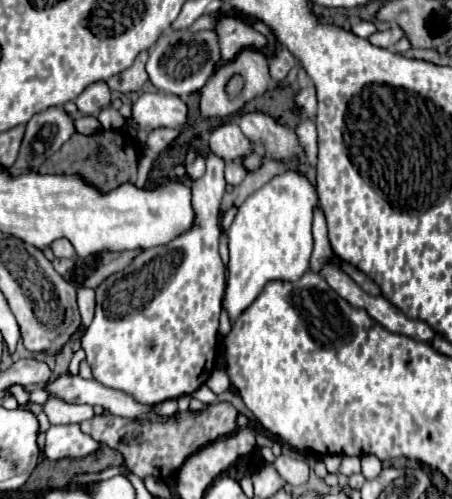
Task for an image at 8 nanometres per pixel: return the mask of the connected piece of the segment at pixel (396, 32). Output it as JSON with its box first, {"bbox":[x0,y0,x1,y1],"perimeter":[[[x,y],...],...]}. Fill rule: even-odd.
{"bbox":[368,26,402,48],"perimeter":[[[392,26],[384,32],[374,32],[368,36],[368,40],[374,44],[374,46],[380,46],[380,48],[392,48],[398,40],[402,38],[402,30],[398,26]]]}

